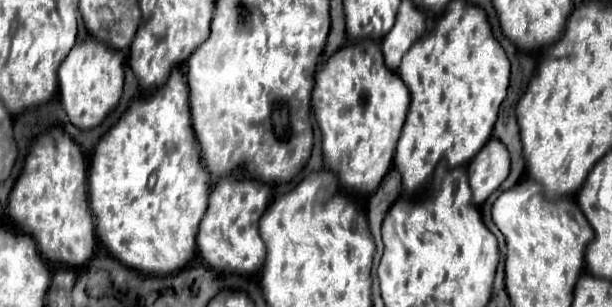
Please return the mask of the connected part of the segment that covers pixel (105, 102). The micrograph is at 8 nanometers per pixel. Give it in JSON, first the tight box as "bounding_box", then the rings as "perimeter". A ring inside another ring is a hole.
{"bounding_box":[59,37,123,129],"perimeter":[[[91,37],[75,43],[67,59],[63,59],[63,69],[59,67],[59,95],[73,125],[79,129],[93,129],[115,109],[123,91],[123,61],[123,51],[107,51],[103,43],[95,43]]]}

